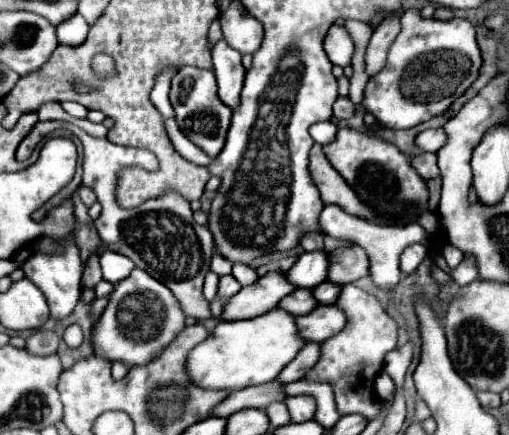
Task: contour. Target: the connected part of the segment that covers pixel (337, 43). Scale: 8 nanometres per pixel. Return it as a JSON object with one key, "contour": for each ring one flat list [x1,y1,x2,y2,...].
{"contour":[[333,24,329,28,329,32,325,36,325,52,333,64,339,64,339,66,351,64,355,44,353,44,353,38,349,36,345,26]]}

